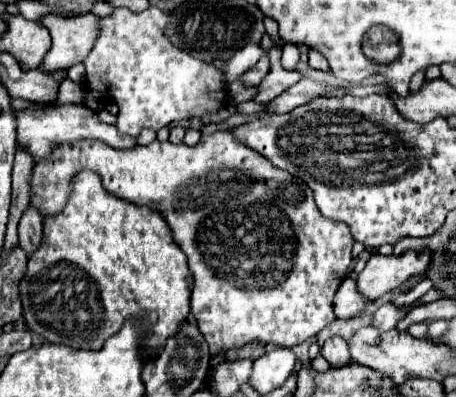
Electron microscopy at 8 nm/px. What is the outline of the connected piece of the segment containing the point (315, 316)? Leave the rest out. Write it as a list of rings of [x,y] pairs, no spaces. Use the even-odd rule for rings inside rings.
[[[230,131],[202,137],[194,147],[154,141],[144,147],[138,145],[132,151],[116,151],[100,141],[88,139],[82,143],[66,143],[34,167],[32,205],[36,205],[44,217],[60,213],[70,193],[70,179],[82,169],[100,173],[102,185],[114,195],[136,205],[152,207],[164,217],[176,245],[188,257],[194,275],[192,315],[212,355],[224,355],[250,341],[294,347],[316,337],[336,319],[334,295],[352,263],[354,239],[348,225],[326,219],[318,211],[308,185],[298,183],[288,171],[274,167],[260,153],[234,141]]]

